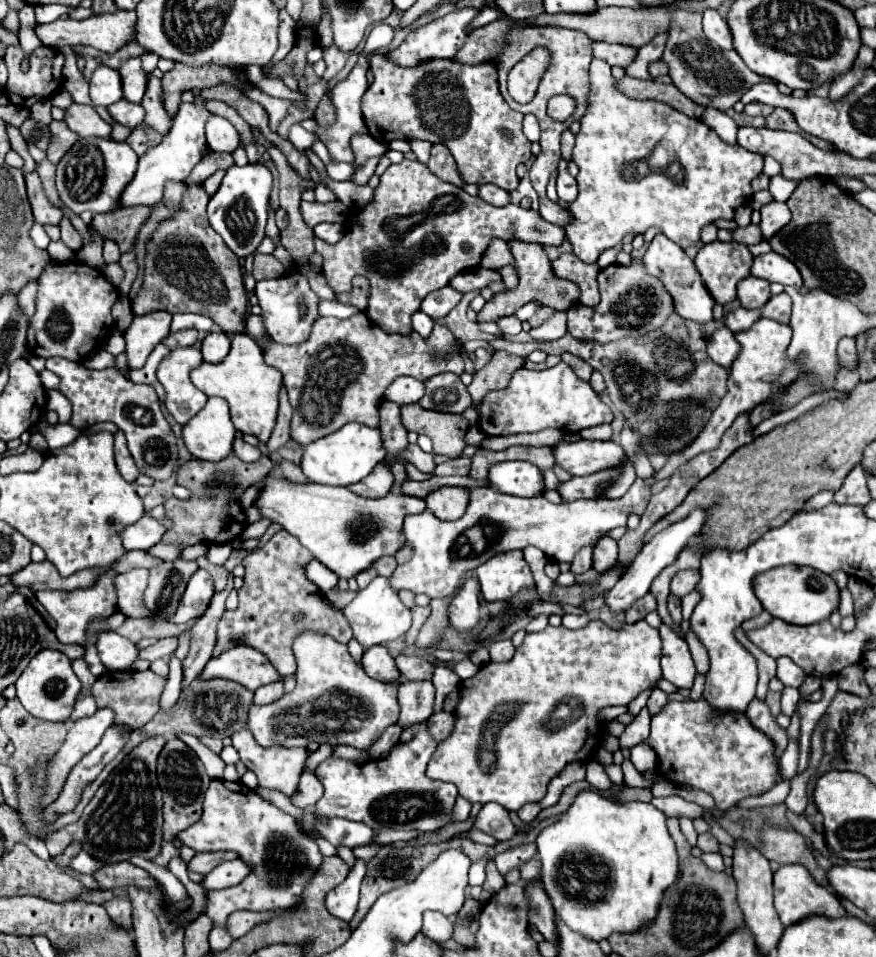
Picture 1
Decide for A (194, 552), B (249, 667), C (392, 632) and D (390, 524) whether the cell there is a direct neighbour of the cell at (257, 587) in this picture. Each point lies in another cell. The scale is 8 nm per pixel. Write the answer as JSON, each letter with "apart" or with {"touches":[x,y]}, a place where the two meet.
{"A":"apart","B":{"touches":[257,651]},"C":{"touches":[349,623]},"D":{"touches":[299,541]}}

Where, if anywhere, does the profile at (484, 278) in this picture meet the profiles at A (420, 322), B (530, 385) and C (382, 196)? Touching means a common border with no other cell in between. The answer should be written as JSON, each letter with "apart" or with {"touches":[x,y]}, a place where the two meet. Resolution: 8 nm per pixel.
{"A":"apart","B":"apart","C":{"touches":[461,272]}}

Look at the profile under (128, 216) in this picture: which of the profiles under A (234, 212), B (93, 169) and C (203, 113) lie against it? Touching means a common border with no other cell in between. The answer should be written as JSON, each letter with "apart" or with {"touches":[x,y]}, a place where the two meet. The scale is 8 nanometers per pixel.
{"A":"apart","B":{"touches":[107,212]},"C":{"touches":[137,204]}}

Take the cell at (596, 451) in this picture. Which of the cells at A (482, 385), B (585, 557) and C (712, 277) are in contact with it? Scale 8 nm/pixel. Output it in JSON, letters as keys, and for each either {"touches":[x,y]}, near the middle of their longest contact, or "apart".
{"A":"apart","B":"apart","C":"apart"}

